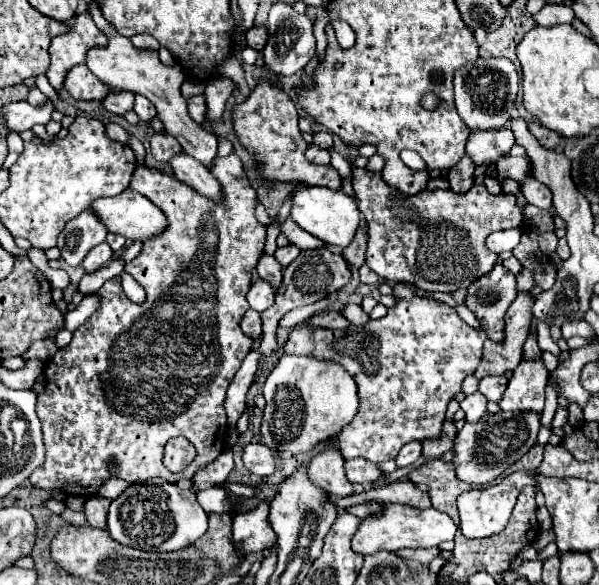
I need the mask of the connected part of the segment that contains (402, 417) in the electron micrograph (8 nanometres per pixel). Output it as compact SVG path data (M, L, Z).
M404 283L394 285L394 295L398 297L398 305L390 307L388 315L378 321L370 321L362 327L350 325L344 331L298 325L294 327L284 345L286 355L312 355L344 365L346 371L358 383L358 413L350 421L350 425L346 425L336 437L338 449L346 459L364 457L372 463L382 463L394 459L408 441L424 441L438 437L442 431L446 405L462 391L462 381L476 371L482 359L482 345L486 341L486 333L482 329L466 325L452 307L434 299L416 297L414 287Z

